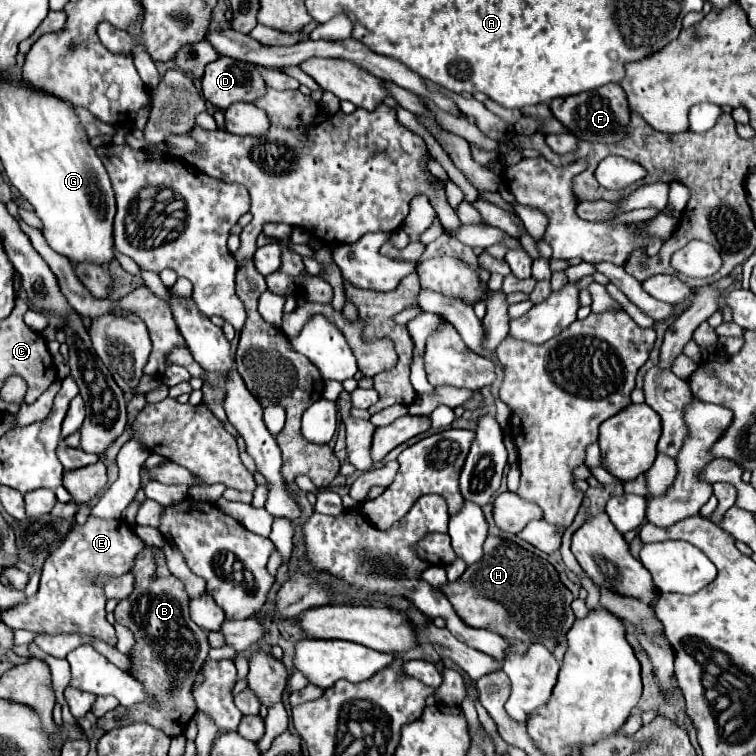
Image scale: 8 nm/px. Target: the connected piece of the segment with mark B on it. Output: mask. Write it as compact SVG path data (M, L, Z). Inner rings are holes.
M145 547L135 559L135 591L119 601L115 619L123 623L135 635L135 651L131 651L133 677L143 683L147 695L159 699L159 707L147 707L147 703L135 703L129 707L129 723L147 723L161 729L169 737L177 737L185 731L187 723L195 715L197 707L191 699L191 687L195 675L201 671L207 653L207 631L199 629L189 617L189 595L183 583L175 577L157 577L157 563L153 549Z

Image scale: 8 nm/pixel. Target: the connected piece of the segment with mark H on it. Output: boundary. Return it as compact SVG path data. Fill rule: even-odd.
M487 537L483 549L485 553L479 563L469 565L457 581L441 589L455 613L469 627L481 627L499 633L505 639L543 643L549 651L553 651L561 641L565 641L565 635L575 621L571 611L571 591L559 581L559 575L549 561L511 541Z

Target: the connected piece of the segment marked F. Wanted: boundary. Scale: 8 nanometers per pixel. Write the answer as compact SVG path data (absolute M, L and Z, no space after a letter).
M609 83L593 91L585 91L579 95L569 95L563 99L551 101L553 115L579 139L585 141L599 141L599 143L617 143L627 135L627 121L629 121L629 105L625 93L619 85Z

